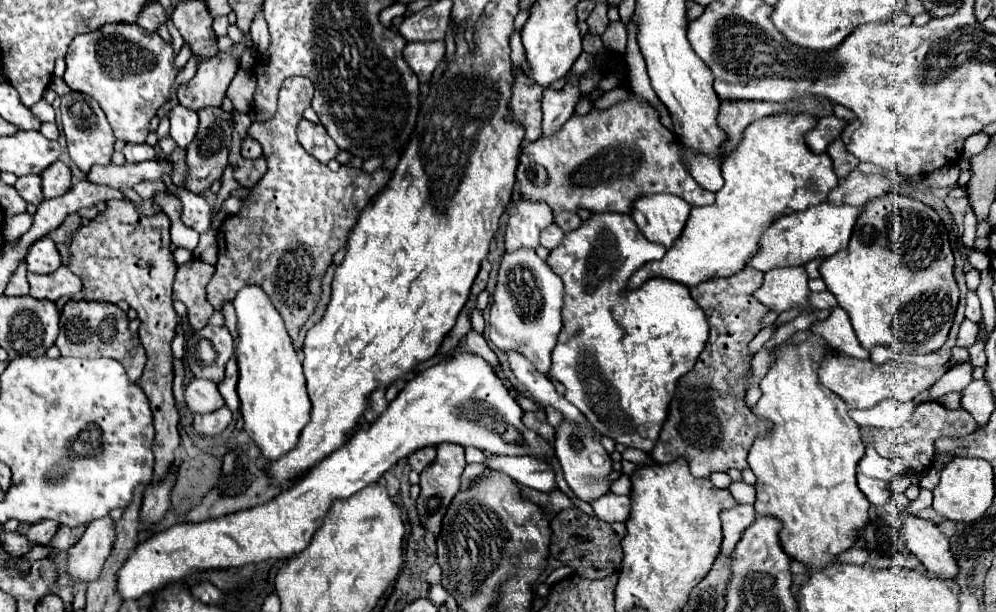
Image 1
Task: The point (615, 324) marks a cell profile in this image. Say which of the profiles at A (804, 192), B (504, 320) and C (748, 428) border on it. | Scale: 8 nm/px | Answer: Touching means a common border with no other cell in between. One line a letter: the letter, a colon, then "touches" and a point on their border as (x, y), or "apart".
A: touches (654, 277)
B: touches (562, 311)
C: touches (690, 369)

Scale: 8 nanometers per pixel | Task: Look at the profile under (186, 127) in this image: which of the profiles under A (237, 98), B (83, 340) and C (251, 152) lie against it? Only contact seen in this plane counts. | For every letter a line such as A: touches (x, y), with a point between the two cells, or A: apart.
A: apart
B: apart
C: apart

